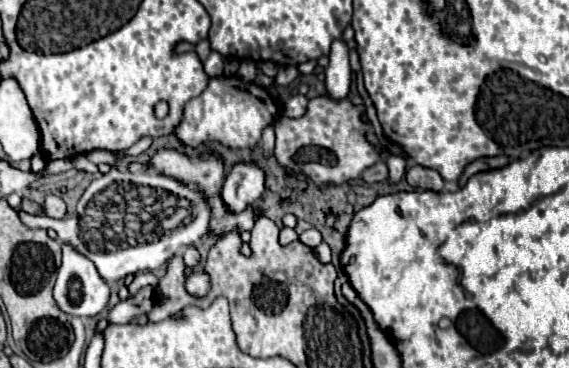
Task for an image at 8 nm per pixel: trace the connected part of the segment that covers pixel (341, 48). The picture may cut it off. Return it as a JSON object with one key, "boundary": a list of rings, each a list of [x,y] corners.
{"boundary":[[[336,39],[330,51],[330,65],[326,67],[326,87],[330,97],[344,99],[348,95],[350,73],[349,49],[342,39]]]}

